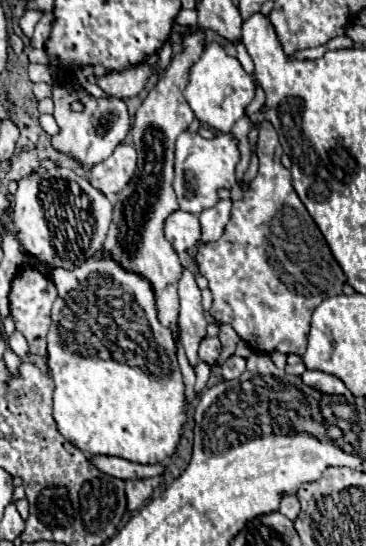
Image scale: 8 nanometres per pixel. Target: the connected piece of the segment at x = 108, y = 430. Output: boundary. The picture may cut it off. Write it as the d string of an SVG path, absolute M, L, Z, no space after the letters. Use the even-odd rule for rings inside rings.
M98 249L90 259L86 259L76 269L60 269L60 267L52 269L52 279L54 279L54 285L58 289L58 297L70 309L66 313L56 313L60 309L52 309L52 325L50 325L50 331L48 331L48 369L50 369L50 375L54 379L54 385L56 385L56 389L54 389L54 419L58 423L58 431L74 447L84 451L88 457L110 455L110 457L122 457L122 459L142 463L142 465L162 463L164 459L172 457L178 449L178 443L180 443L180 437L182 437L182 427L186 423L186 395L184 395L182 373L180 373L178 359L176 359L176 347L174 347L172 331L168 327L164 327L156 317L158 311L156 311L156 297L154 297L152 283L148 279L144 279L140 273L122 267L104 249ZM106 347L114 349L116 357L106 357Z

